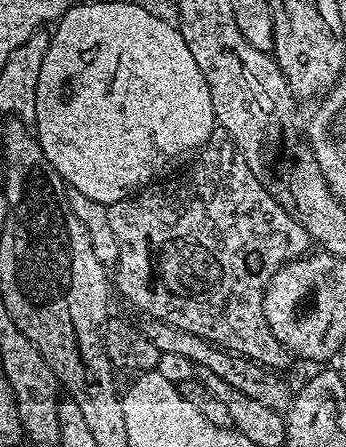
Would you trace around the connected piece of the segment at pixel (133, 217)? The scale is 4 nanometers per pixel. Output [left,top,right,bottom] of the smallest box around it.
[107,129,313,369]

